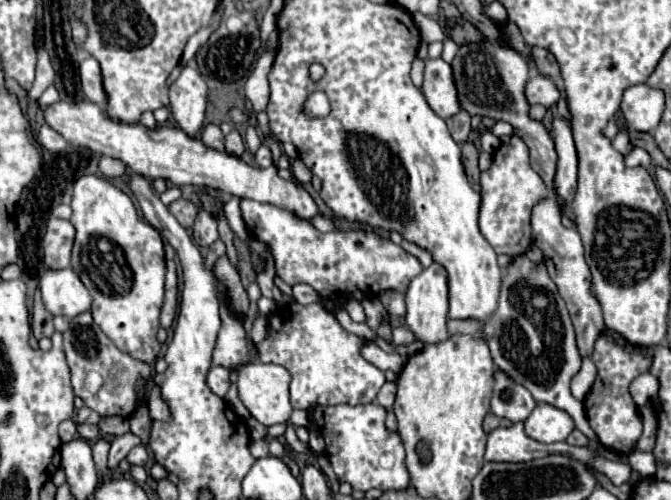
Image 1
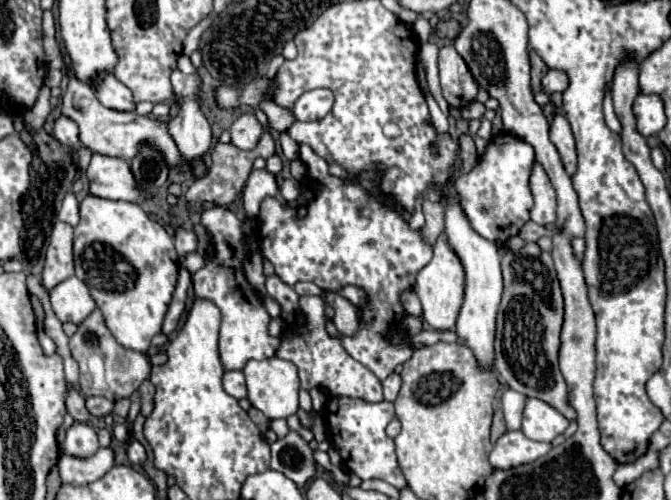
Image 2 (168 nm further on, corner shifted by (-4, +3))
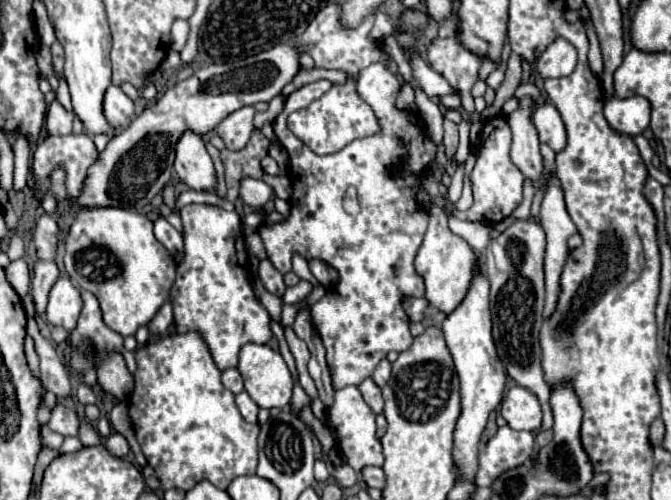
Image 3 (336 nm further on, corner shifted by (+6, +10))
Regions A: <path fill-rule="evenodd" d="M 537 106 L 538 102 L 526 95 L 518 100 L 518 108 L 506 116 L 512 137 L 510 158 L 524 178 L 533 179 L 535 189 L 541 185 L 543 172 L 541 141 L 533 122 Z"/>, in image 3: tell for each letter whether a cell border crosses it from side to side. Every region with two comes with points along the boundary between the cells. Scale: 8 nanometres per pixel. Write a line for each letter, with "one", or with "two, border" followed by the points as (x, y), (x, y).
A: one

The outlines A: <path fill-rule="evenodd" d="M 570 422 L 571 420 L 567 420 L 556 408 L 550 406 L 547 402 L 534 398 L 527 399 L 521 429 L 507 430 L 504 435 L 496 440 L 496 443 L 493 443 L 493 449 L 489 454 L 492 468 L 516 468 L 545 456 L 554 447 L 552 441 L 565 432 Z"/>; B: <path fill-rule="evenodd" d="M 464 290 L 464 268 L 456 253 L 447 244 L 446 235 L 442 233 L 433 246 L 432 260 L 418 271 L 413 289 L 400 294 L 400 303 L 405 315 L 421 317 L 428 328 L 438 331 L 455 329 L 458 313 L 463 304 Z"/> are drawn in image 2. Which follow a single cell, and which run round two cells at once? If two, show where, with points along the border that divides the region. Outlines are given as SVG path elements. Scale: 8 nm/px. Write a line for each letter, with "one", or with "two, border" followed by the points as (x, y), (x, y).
A: two, border (521, 429), (531, 439), (549, 441), (551, 443)
B: two, border (413, 288), (421, 306), (421, 316)

